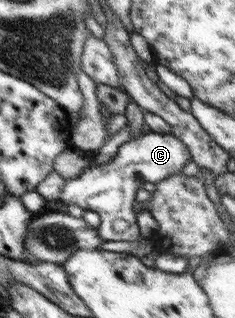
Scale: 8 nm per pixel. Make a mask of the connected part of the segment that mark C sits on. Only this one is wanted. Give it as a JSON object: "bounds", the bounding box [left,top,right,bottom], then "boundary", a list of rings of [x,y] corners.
{"bounds":[59,132,191,241],"boundary":[[[148,132],[139,138],[131,137],[109,162],[100,166],[89,165],[75,179],[66,180],[59,198],[66,204],[73,202],[98,213],[102,219],[98,234],[104,241],[136,241],[142,237],[133,210],[137,190],[143,187],[143,183],[156,184],[181,172],[191,159],[187,146],[171,133]]]}

